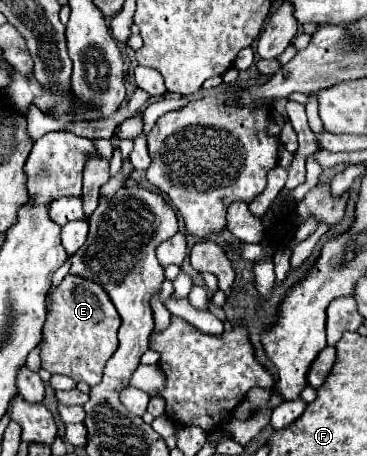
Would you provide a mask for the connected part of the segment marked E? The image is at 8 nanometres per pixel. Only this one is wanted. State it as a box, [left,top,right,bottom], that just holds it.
[40,274,120,386]

